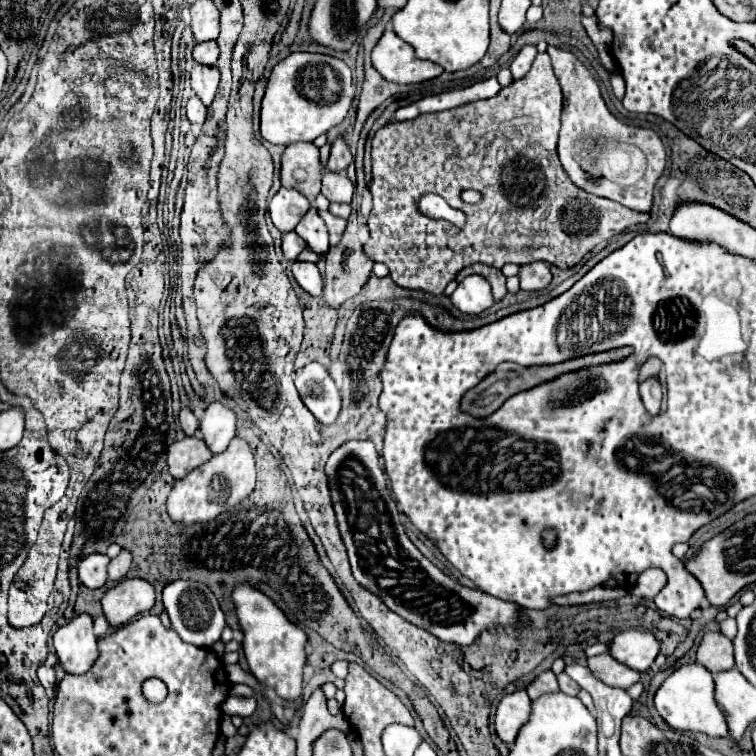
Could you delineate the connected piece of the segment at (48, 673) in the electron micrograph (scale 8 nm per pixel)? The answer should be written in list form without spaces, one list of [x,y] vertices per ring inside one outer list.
[[[40,664],[40,668],[38,668],[38,678],[40,678],[42,686],[44,686],[48,692],[54,690],[54,686],[56,686],[56,672],[54,672],[54,668],[50,668],[50,666],[46,666],[46,664]]]

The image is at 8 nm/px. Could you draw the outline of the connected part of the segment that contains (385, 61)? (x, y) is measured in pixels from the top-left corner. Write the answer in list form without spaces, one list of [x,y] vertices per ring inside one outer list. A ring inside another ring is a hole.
[[[390,28],[380,36],[372,50],[372,66],[384,80],[394,84],[414,84],[440,76],[444,70],[428,60],[418,60],[414,48],[404,44]]]

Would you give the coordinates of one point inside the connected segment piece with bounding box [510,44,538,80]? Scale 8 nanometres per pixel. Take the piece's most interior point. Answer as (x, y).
(521, 64)

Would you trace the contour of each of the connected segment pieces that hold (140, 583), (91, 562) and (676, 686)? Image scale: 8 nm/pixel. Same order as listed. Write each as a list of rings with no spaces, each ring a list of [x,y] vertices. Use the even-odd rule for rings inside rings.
[[[126,578],[110,588],[102,598],[102,610],[110,626],[118,628],[134,616],[148,612],[154,606],[154,588],[148,580]]]
[[[90,554],[78,564],[80,582],[88,588],[102,588],[108,580],[108,564],[110,558],[106,554]]]
[[[684,664],[674,670],[656,690],[654,706],[658,714],[670,724],[674,730],[690,730],[704,732],[708,736],[728,736],[728,728],[724,722],[724,714],[714,702],[714,680],[708,670],[700,664]]]

